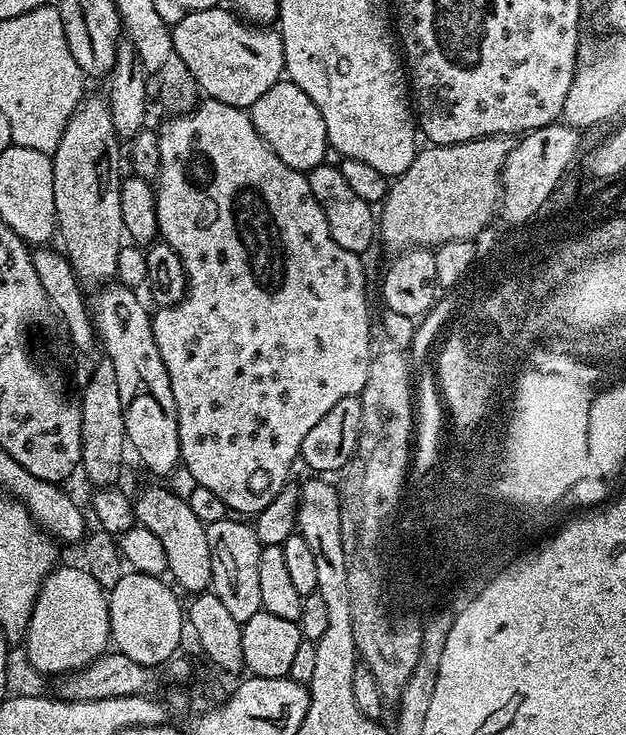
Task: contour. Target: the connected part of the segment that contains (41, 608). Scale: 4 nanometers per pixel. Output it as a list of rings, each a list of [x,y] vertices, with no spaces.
[[[83,567],[53,568],[44,579],[30,614],[28,629],[22,637],[29,666],[44,676],[55,678],[86,668],[109,651],[112,634],[108,598],[106,589],[98,586]]]

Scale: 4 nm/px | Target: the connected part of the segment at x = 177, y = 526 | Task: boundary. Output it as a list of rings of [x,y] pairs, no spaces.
[[[144,488],[134,496],[135,519],[158,536],[162,547],[166,552],[168,563],[167,575],[173,576],[188,594],[209,591],[212,587],[212,555],[210,554],[210,542],[206,542],[206,525],[195,516],[194,510],[190,510],[187,499],[183,495],[175,496],[168,488]]]

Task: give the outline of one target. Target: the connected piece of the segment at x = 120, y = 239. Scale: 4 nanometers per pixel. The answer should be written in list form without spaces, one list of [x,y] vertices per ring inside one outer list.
[[[85,95],[76,112],[66,124],[66,130],[55,152],[51,153],[54,170],[54,210],[58,240],[64,243],[63,255],[67,256],[70,266],[76,271],[81,285],[100,284],[104,286],[116,275],[118,254],[126,240],[122,222],[122,194],[120,193],[120,160],[122,164],[122,141],[116,135],[114,122],[110,118],[110,106],[103,95]]]

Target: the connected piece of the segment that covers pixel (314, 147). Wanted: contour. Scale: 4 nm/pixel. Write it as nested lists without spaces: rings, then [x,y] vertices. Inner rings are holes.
[[[284,78],[280,83],[270,86],[270,90],[266,90],[266,94],[262,94],[262,98],[252,104],[250,115],[254,130],[258,130],[270,150],[274,150],[274,154],[278,154],[278,158],[282,158],[286,166],[307,174],[324,163],[324,155],[330,146],[326,122],[322,122],[318,106],[310,102],[310,94],[306,94],[306,90],[302,90],[291,80]]]

